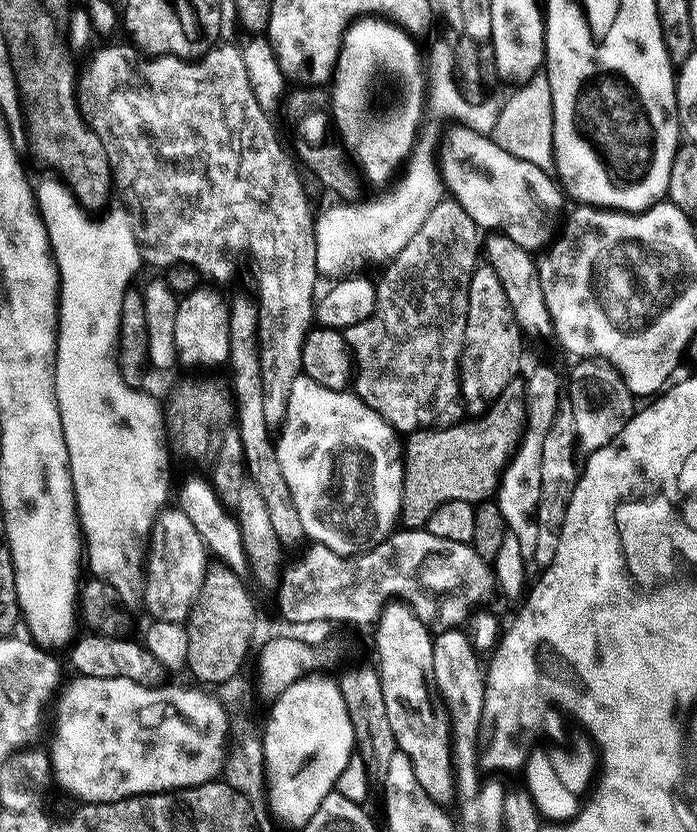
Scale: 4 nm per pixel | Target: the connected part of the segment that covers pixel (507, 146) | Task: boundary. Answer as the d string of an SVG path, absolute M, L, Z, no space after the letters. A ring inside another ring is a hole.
M537 72L523 83L505 104L492 137L496 144L523 161L533 162L539 168L551 169L554 164L555 148L553 146L553 95L547 73Z

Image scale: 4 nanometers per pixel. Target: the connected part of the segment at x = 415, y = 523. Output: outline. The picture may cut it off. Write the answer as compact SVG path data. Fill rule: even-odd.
M513 382L497 400L489 405L483 415L461 419L459 424L446 428L422 428L407 437L404 454L404 503L400 505L399 523L405 529L423 529L436 508L455 500L484 502L495 497L500 477L520 446L524 425L528 423L528 401L523 383Z

